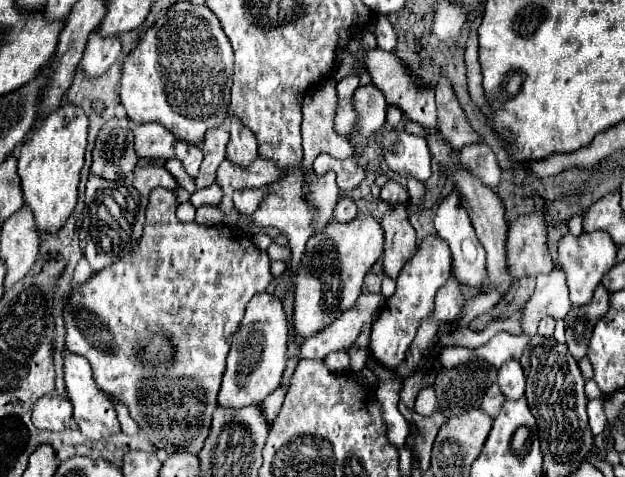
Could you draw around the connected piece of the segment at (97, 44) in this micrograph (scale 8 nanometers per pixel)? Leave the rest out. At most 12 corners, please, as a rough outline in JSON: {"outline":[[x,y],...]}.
{"outline":[[96,29],[86,43],[80,67],[98,77],[122,53],[118,35]]}

